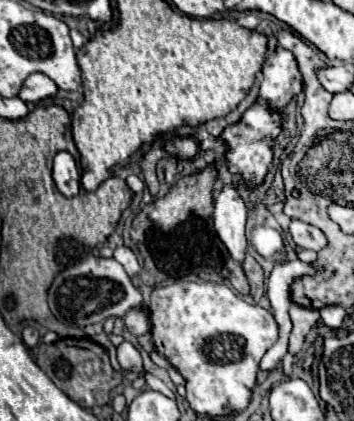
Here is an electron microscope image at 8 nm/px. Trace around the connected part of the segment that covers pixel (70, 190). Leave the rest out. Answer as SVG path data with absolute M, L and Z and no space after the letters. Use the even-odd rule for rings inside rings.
M60 151L54 157L54 167L52 167L52 177L58 187L58 191L64 197L74 197L78 195L80 189L80 173L76 167L74 157L68 151Z

